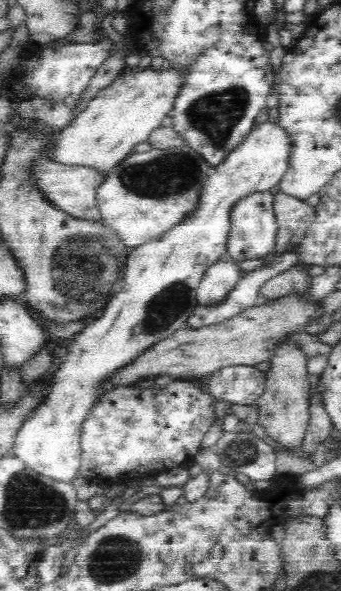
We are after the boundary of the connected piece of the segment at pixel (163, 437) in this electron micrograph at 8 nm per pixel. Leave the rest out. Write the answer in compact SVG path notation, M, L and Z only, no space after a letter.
M174 379L164 386L153 384L151 389L140 389L136 385L112 388L104 399L99 401L83 425L78 475L99 485L112 485L138 481L141 477L179 466L201 449L202 437L215 420L217 401L219 399L209 395L201 386L186 379Z

